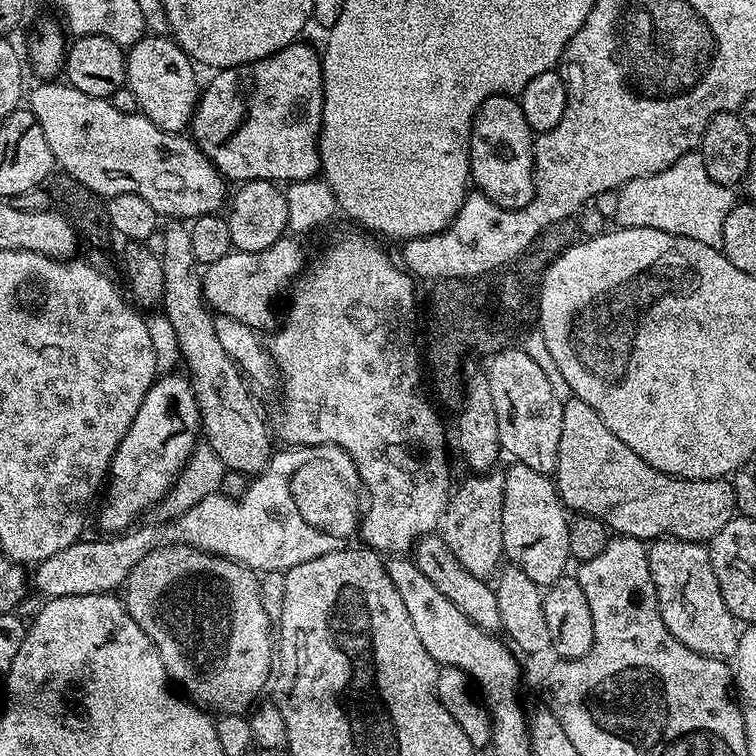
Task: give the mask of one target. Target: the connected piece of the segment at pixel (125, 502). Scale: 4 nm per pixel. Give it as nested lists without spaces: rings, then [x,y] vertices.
[[[164,374],[152,385],[146,394],[142,406],[138,406],[138,414],[134,414],[134,422],[130,430],[126,430],[126,438],[118,446],[112,459],[110,475],[106,480],[108,497],[100,508],[100,528],[104,534],[120,534],[131,529],[137,523],[136,519],[147,508],[155,509],[164,496],[180,477],[180,471],[188,465],[188,459],[195,451],[198,437],[201,435],[200,407],[192,389],[191,379],[187,375]]]

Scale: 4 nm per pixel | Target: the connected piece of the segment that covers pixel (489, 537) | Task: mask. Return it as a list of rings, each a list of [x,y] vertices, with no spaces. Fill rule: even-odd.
[[[493,470],[483,474],[472,474],[469,477],[461,488],[459,485],[449,495],[448,509],[444,511],[442,521],[442,539],[461,568],[465,568],[471,576],[488,578],[492,571],[495,573],[501,567],[500,560],[502,561],[504,556],[502,542],[504,472]]]

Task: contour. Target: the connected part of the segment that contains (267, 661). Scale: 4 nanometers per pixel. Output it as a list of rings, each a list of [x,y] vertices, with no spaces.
[[[189,544],[161,546],[134,566],[124,583],[122,599],[130,618],[154,642],[169,681],[191,703],[212,714],[238,716],[261,699],[260,691],[274,672],[274,624],[266,610],[262,610],[260,582],[252,569],[209,552],[199,552]]]

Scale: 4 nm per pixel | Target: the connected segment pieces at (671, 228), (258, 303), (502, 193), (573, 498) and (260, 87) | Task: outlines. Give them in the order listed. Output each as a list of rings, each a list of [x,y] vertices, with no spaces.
[[[693,150],[656,175],[624,184],[615,197],[616,222],[624,228],[660,229],[721,249],[723,223],[736,203],[733,192],[710,178],[699,151]]]
[[[285,238],[274,242],[266,250],[257,252],[231,251],[226,254],[226,258],[218,258],[218,262],[207,265],[203,269],[204,277],[204,299],[208,301],[209,309],[216,316],[229,316],[246,326],[256,329],[257,333],[264,334],[275,329],[278,324],[278,312],[276,316],[276,299],[280,295],[289,291],[290,285],[296,277],[304,271],[306,259],[304,260],[304,248],[296,240]]]
[[[491,96],[482,102],[472,118],[468,143],[468,170],[475,191],[482,193],[499,208],[525,208],[530,202],[532,181],[532,146],[534,133],[522,114],[519,99]]]
[[[568,398],[568,400],[565,399],[563,401],[563,406],[562,442],[558,442],[558,462],[556,463],[556,470],[554,473],[554,483],[556,491],[560,494],[560,500],[564,503],[565,509],[602,522],[605,528],[611,530],[617,536],[633,536],[645,542],[658,541],[661,538],[667,537],[672,537],[675,540],[707,542],[712,539],[714,534],[718,534],[718,530],[722,530],[722,526],[726,526],[726,522],[730,522],[733,516],[737,515],[735,492],[727,479],[679,480],[676,476],[667,476],[665,472],[654,470],[654,466],[650,466],[642,458],[638,458],[638,454],[634,454],[634,450],[630,450],[630,446],[626,446],[618,438],[614,438],[614,434],[610,434],[610,430],[606,430],[602,418],[598,418],[598,414],[594,414],[594,410],[590,410],[590,406],[586,406],[586,402],[582,402],[575,398]]]
[[[288,44],[254,64],[241,68],[221,68],[208,85],[203,85],[190,125],[191,139],[202,154],[220,171],[225,181],[271,180],[291,182],[310,180],[320,166],[320,123],[324,109],[324,66],[322,56],[308,44]]]

